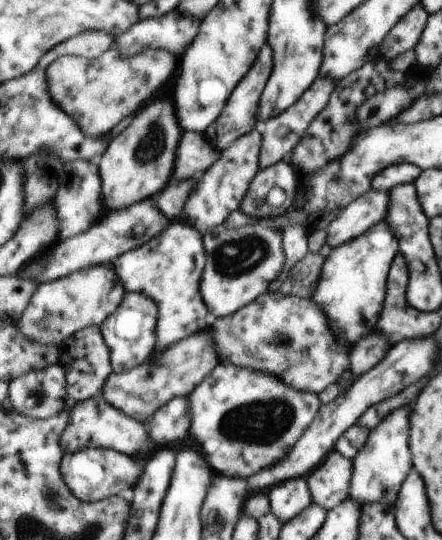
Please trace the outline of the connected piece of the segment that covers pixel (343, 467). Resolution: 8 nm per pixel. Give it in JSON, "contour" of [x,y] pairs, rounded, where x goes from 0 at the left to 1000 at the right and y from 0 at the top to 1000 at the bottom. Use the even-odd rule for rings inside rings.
{"contour":[[[758,833],[744,835],[729,857],[692,880],[708,931],[742,946],[781,928],[794,881],[799,856]]]}

